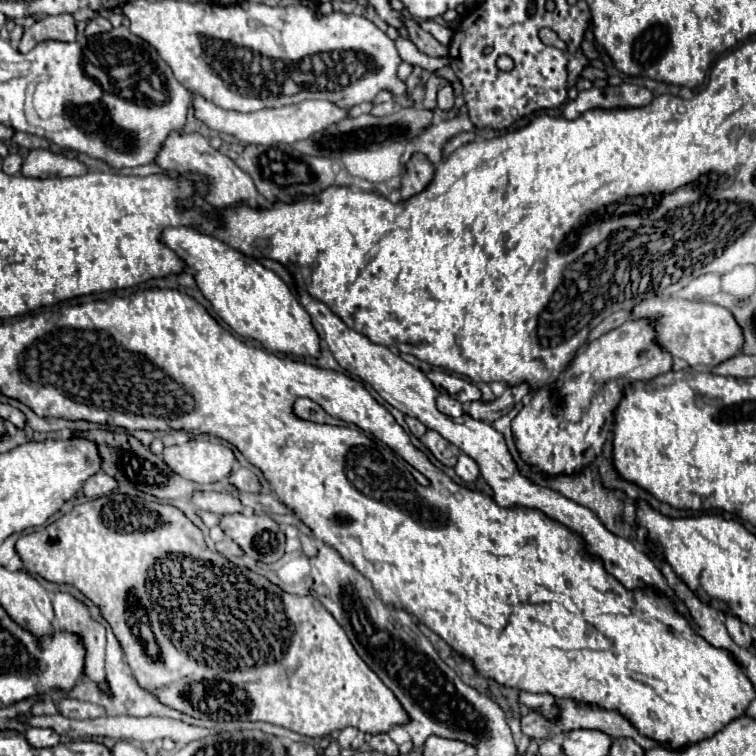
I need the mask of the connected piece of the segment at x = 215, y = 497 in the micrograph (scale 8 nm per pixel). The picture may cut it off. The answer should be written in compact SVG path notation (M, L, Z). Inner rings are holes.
M196 492L192 502L200 510L208 510L208 512L214 512L214 514L232 514L232 512L244 510L242 502L236 496L224 494L224 492Z

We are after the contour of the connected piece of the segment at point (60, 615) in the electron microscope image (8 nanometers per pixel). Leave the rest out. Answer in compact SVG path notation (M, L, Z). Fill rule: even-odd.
M56 592L52 596L56 624L60 630L74 632L82 636L82 642L86 646L86 666L84 672L90 680L98 682L102 688L104 684L104 646L106 646L106 630L102 624L98 624L88 606L74 598L70 592Z

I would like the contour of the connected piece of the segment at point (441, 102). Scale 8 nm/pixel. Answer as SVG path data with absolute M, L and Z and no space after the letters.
M446 84L438 90L438 108L442 108L442 110L454 108L454 92L452 92L450 84Z

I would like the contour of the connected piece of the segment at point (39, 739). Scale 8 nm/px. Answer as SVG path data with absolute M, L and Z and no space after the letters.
M28 728L26 740L34 748L50 748L60 742L60 734L52 732L52 728Z

